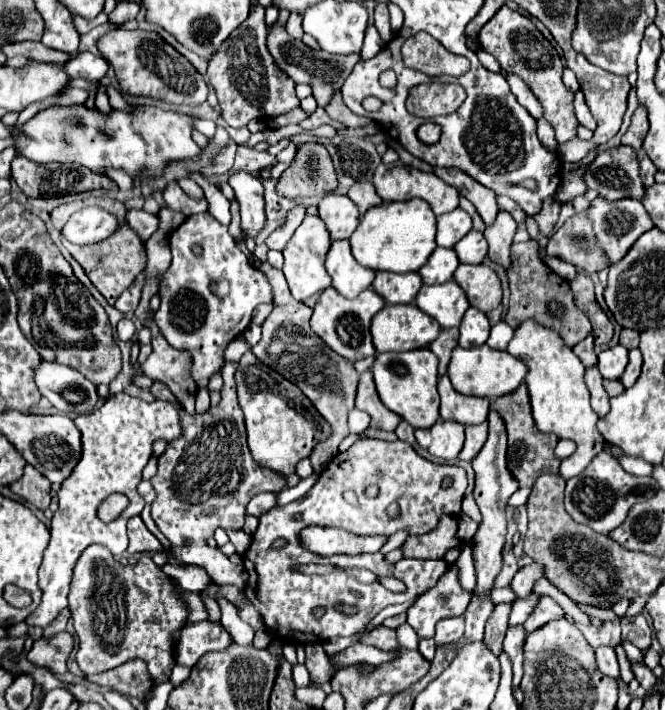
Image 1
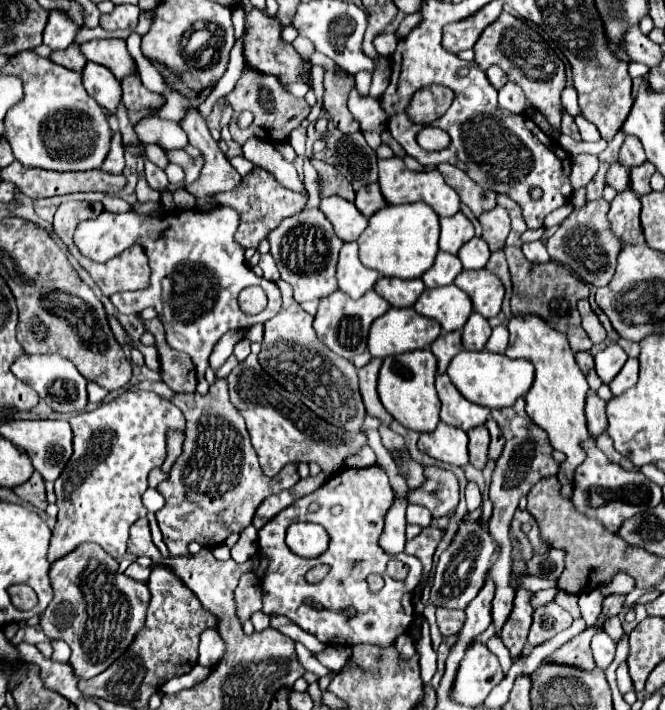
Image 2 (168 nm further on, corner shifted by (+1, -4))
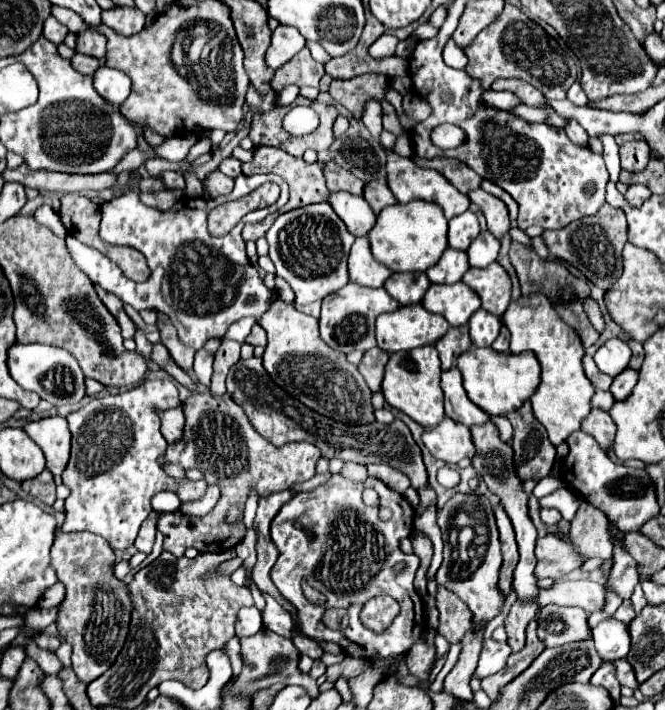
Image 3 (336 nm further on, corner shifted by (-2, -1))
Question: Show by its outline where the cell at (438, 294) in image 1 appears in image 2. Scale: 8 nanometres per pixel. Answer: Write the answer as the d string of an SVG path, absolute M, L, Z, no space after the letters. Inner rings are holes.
M454 284L442 288L426 288L414 304L414 310L422 316L440 322L444 332L460 330L472 314L472 302L466 292Z

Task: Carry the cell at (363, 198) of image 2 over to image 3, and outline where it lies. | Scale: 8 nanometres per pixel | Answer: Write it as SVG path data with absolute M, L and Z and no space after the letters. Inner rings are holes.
M377 179L377 181L367 183L363 197L365 197L367 203L373 207L375 213L379 213L383 207L389 207L389 205L395 205L395 203L397 203L397 199L395 199L393 193L389 191L385 179Z

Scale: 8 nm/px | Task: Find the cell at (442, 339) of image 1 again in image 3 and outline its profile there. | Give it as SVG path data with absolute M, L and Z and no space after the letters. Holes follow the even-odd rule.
M463 325L463 327L451 327L437 343L435 343L439 355L443 355L441 359L441 367L447 371L447 367L453 367L455 365L455 359L469 351L473 347L471 339L469 339L469 327Z

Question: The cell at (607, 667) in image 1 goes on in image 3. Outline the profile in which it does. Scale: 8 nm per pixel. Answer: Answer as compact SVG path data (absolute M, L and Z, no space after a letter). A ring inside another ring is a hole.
M617 619L601 621L593 629L593 641L603 661L623 659L629 653L629 631L627 625Z

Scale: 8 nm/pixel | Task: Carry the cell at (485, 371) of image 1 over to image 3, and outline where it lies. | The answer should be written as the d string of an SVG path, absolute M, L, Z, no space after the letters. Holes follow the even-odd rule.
M469 349L457 359L457 367L463 375L463 387L469 395L469 399L479 405L489 417L507 415L511 411L517 411L537 389L541 383L541 369L537 357L527 353L495 353L493 349Z

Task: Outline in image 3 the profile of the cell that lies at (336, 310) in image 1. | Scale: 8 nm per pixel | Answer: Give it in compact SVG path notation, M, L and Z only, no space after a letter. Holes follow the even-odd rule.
M347 283L343 289L337 293L331 293L323 299L321 307L321 319L319 319L319 331L321 339L335 351L349 353L353 349L359 351L369 351L371 347L377 345L375 341L375 319L381 313L397 309L399 303L387 295L385 289L371 289L355 283Z

